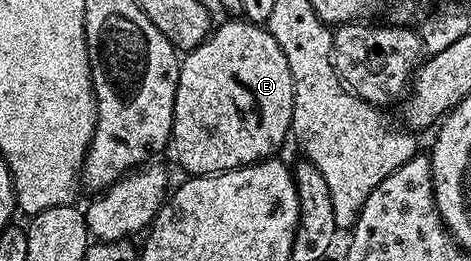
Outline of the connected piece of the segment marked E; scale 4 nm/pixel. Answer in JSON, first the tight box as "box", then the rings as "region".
{"box":[172,17,294,176],"region":[[[230,17],[213,28],[200,45],[181,56],[178,84],[172,117],[172,151],[187,176],[216,175],[237,167],[249,167],[279,154],[282,142],[291,134],[294,108],[292,73],[284,49],[276,45],[276,37],[265,26],[242,17]]]}

